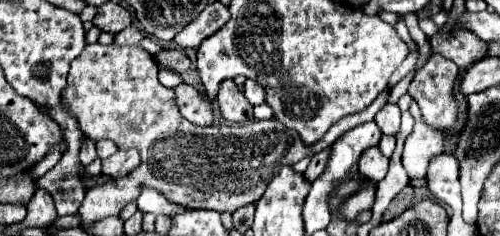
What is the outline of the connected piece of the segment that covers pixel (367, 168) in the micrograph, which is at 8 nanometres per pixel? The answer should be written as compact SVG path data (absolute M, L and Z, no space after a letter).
M377 147L367 149L367 153L359 157L359 173L375 183L387 175L387 165L389 165L389 159L383 157L383 153Z

